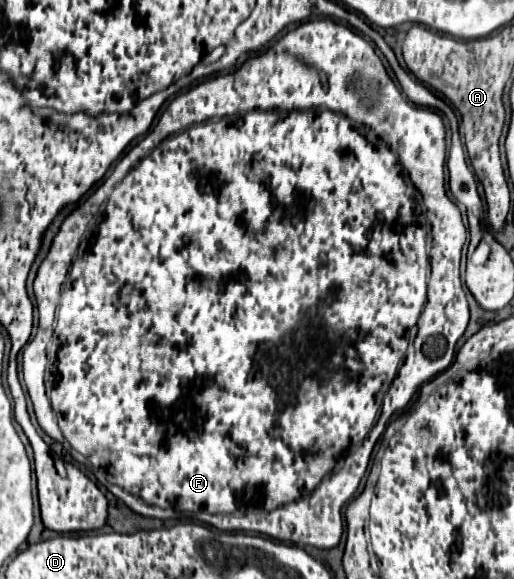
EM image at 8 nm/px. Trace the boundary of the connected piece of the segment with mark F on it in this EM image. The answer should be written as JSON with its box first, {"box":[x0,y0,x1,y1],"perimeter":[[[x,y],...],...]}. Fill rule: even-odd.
{"box":[22,18,470,550],"perimeter":[[[316,18],[300,24],[298,28],[294,28],[286,36],[282,36],[276,44],[272,44],[266,52],[248,58],[234,72],[220,74],[220,76],[216,76],[216,78],[212,78],[208,82],[202,82],[202,84],[190,88],[186,94],[180,94],[178,98],[174,98],[168,104],[168,108],[160,116],[156,128],[142,142],[138,142],[128,154],[122,156],[122,160],[116,164],[116,168],[110,174],[110,178],[106,178],[100,184],[100,188],[94,192],[96,194],[96,206],[92,206],[90,210],[92,210],[92,214],[96,212],[96,226],[94,226],[94,216],[92,216],[92,222],[88,222],[87,217],[80,218],[82,214],[84,216],[90,216],[88,214],[90,210],[84,210],[82,204],[78,204],[78,208],[72,212],[72,214],[76,214],[76,217],[70,218],[70,216],[66,216],[66,220],[62,222],[58,234],[52,240],[50,252],[46,254],[44,262],[38,268],[38,276],[34,280],[34,298],[36,298],[36,306],[38,306],[38,312],[40,312],[40,322],[38,322],[38,332],[36,332],[34,340],[30,344],[26,344],[26,348],[24,348],[22,364],[24,364],[24,382],[26,382],[26,388],[28,388],[28,394],[30,394],[30,400],[32,400],[32,406],[34,406],[34,412],[36,412],[36,418],[38,418],[40,428],[50,438],[54,438],[56,442],[64,444],[70,450],[70,454],[74,456],[74,460],[78,460],[82,466],[86,466],[96,476],[96,480],[102,486],[106,486],[130,510],[134,510],[134,512],[138,512],[142,516],[162,518],[162,520],[166,520],[166,518],[168,520],[178,520],[184,512],[194,512],[196,520],[200,520],[204,524],[210,524],[210,526],[214,526],[218,530],[230,530],[230,532],[232,530],[244,530],[244,532],[250,530],[250,532],[266,534],[266,536],[270,536],[274,540],[280,540],[280,542],[308,544],[308,546],[316,546],[316,548],[324,548],[324,550],[334,548],[340,542],[342,530],[344,530],[342,528],[344,526],[342,524],[342,510],[348,504],[348,500],[352,500],[352,496],[356,494],[356,490],[360,486],[360,480],[366,474],[366,468],[368,468],[368,462],[370,462],[370,454],[374,450],[374,444],[382,436],[382,432],[384,432],[390,416],[396,410],[402,410],[410,402],[410,398],[414,396],[414,392],[416,392],[416,388],[420,384],[428,382],[430,378],[434,378],[438,372],[446,370],[452,364],[452,360],[454,360],[454,346],[460,340],[460,336],[464,334],[464,330],[468,326],[468,320],[470,320],[468,300],[466,300],[466,294],[462,290],[460,275],[461,250],[464,242],[466,242],[466,238],[468,238],[468,232],[466,232],[466,228],[462,224],[462,216],[460,216],[458,206],[446,196],[446,188],[444,188],[444,160],[446,160],[446,130],[444,130],[442,118],[434,110],[428,110],[428,108],[418,106],[411,101],[408,102],[407,97],[401,90],[398,90],[396,84],[392,82],[392,78],[388,76],[388,72],[386,72],[382,60],[378,58],[378,54],[374,52],[374,48],[364,38],[360,38],[358,34],[354,34],[348,26],[344,26],[344,24],[338,22],[336,24],[330,18]],[[366,78],[380,82],[378,94],[374,94],[374,100],[370,100],[370,102],[364,100],[368,96],[362,92],[362,88],[358,90],[358,86],[356,86],[362,80],[366,82]],[[418,206],[426,206],[426,212],[428,214],[434,212],[434,224],[430,222],[429,236],[424,231],[424,227],[418,225],[417,221],[412,221],[414,220],[414,216],[416,216],[416,212],[418,212]]]}

